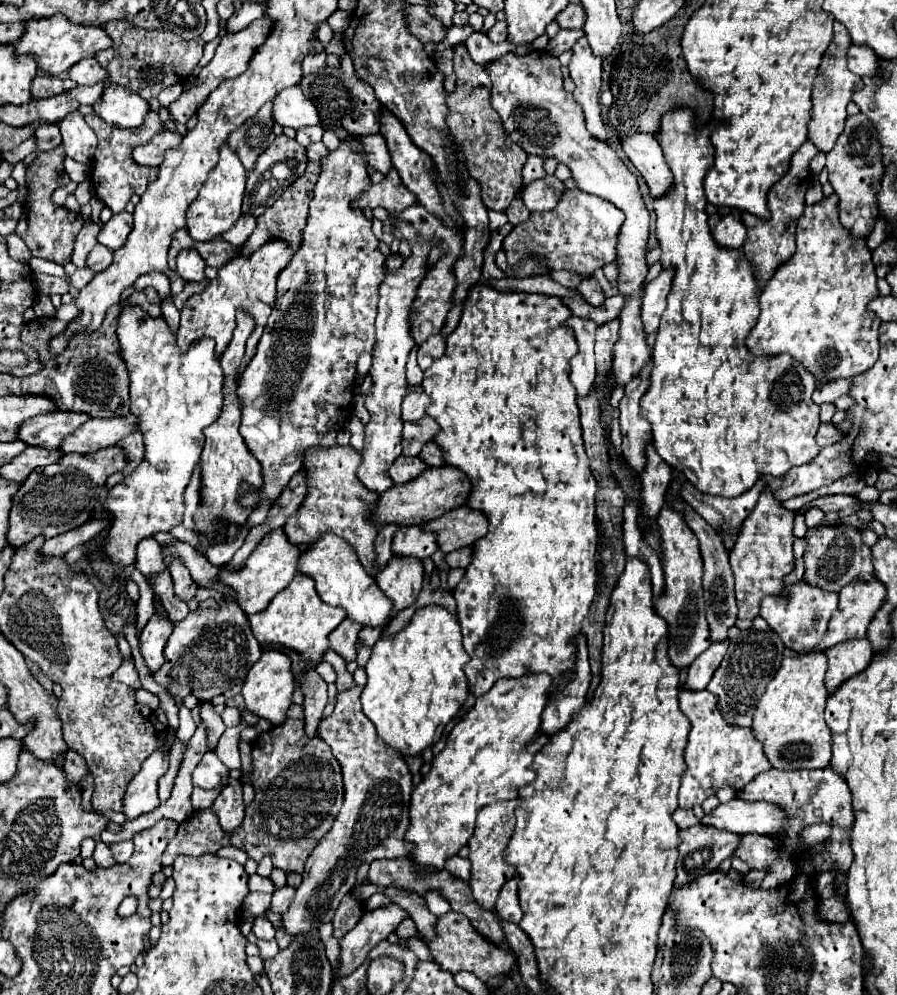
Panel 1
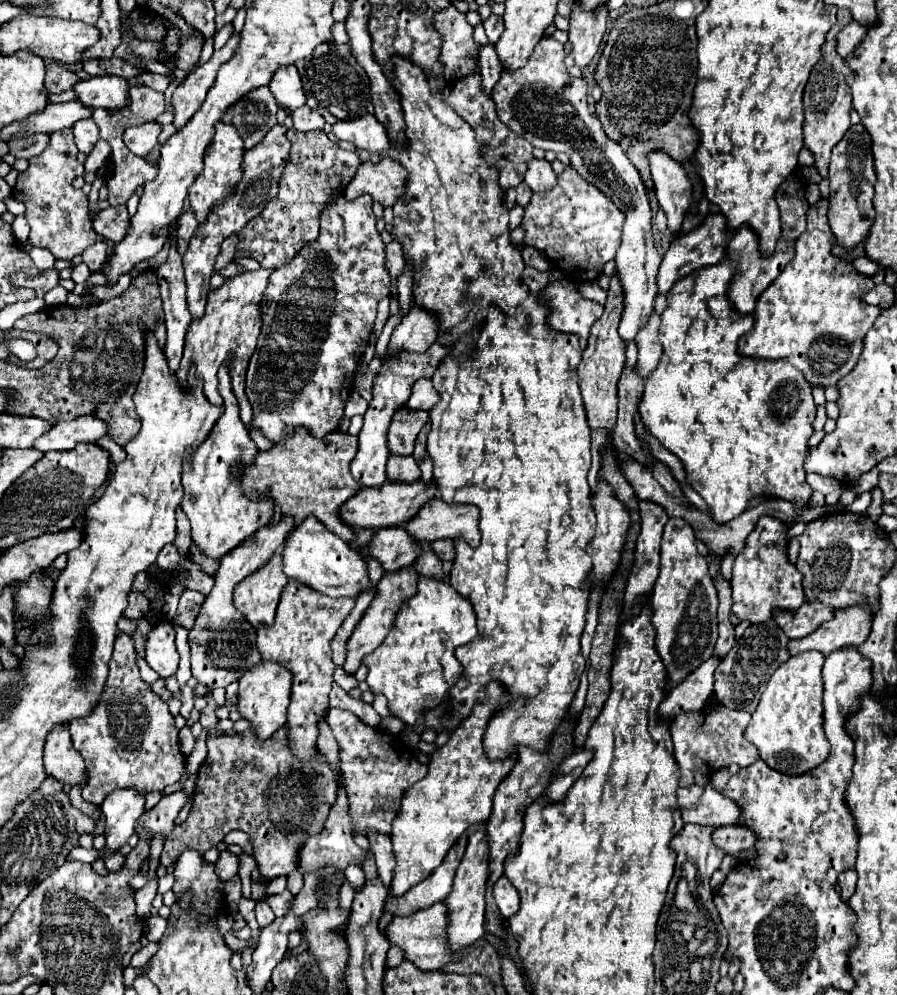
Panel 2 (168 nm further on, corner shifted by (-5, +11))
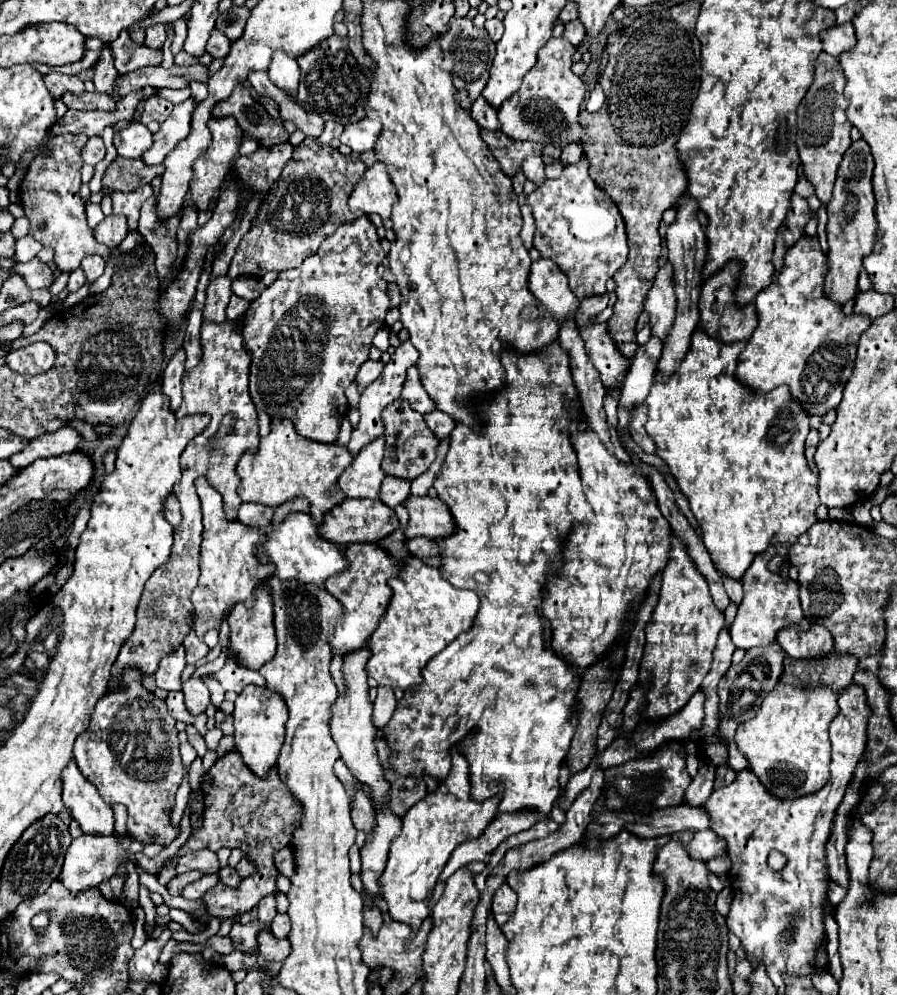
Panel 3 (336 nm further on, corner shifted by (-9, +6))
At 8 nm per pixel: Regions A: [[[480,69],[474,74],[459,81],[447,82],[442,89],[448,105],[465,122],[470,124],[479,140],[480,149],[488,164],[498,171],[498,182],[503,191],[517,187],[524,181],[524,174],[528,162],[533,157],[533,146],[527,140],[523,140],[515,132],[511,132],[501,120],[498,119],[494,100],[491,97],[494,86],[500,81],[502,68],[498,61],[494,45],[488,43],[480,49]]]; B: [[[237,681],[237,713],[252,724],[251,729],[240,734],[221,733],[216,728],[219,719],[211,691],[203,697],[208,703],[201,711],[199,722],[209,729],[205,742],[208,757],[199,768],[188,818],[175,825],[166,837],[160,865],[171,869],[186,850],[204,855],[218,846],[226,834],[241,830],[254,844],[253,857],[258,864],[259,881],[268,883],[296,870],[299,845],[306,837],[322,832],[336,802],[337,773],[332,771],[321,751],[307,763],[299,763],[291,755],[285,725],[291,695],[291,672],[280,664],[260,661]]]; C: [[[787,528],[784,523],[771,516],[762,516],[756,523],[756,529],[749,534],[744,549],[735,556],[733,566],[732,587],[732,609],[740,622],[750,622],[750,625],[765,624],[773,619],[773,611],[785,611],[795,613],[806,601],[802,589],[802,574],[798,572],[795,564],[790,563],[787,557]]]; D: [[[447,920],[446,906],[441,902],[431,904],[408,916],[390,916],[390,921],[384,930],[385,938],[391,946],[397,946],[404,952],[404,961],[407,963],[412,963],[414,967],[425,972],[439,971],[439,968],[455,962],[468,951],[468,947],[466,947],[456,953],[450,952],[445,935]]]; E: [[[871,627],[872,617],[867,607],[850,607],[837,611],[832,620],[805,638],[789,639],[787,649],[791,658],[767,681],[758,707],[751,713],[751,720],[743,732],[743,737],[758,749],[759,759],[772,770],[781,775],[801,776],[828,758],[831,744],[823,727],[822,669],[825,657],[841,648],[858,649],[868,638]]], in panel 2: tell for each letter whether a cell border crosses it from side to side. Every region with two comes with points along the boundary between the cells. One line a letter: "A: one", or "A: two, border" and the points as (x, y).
A: two, border (479, 71), (481, 91), (490, 96)
B: two, border (285, 725), (282, 725), (268, 739), (260, 741), (254, 736), (251, 728)
C: one
D: one
E: two, border (791, 656), (801, 651), (816, 650), (824, 657)

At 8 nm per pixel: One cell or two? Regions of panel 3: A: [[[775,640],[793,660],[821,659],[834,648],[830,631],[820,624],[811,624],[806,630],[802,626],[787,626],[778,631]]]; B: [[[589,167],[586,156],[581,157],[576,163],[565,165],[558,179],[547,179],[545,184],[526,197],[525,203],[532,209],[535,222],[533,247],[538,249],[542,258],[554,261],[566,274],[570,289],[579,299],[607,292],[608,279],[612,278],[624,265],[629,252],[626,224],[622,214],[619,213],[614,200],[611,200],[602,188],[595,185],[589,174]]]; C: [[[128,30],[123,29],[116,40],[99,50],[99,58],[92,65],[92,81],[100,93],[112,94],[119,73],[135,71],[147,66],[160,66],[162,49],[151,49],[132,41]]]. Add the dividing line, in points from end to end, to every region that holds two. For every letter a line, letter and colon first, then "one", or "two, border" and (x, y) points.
A: one
B: one
C: two, border (111, 43), (113, 65), (120, 72)

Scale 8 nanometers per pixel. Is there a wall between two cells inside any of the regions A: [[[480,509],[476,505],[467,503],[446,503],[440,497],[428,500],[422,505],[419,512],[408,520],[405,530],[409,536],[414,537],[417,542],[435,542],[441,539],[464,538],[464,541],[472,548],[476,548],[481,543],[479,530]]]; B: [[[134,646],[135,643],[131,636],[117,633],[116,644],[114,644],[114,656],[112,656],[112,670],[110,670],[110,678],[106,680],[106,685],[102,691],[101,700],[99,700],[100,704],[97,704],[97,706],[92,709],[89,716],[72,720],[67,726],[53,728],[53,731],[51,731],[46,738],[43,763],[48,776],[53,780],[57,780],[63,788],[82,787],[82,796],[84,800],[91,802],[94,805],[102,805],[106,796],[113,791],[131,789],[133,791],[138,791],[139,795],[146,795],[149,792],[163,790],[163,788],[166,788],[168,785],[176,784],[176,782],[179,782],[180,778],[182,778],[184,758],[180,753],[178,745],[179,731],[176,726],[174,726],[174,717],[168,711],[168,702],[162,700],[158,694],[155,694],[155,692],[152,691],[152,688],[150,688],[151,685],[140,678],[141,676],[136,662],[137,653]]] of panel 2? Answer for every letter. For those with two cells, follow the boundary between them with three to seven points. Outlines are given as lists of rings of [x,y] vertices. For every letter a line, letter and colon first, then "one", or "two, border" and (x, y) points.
A: one
B: two, border (67, 726), (70, 743), (81, 756), (88, 773), (87, 782), (82, 787)

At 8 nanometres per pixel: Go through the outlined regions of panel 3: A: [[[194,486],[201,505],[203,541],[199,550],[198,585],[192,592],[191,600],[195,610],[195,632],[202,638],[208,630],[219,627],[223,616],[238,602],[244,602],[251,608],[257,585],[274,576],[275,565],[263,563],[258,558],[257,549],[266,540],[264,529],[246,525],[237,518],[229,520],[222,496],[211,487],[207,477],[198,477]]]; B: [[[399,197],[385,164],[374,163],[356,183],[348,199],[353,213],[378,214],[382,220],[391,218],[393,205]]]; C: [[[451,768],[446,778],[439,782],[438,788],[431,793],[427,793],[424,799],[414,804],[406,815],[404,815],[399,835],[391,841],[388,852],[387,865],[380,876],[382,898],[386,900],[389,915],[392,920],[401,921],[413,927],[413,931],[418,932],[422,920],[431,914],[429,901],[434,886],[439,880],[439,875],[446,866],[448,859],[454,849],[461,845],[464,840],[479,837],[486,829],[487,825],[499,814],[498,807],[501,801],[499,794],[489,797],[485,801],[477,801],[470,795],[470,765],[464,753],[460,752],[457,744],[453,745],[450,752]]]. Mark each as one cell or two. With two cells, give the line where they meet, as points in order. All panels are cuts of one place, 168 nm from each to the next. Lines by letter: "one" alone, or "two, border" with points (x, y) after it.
A: one
B: one
C: one

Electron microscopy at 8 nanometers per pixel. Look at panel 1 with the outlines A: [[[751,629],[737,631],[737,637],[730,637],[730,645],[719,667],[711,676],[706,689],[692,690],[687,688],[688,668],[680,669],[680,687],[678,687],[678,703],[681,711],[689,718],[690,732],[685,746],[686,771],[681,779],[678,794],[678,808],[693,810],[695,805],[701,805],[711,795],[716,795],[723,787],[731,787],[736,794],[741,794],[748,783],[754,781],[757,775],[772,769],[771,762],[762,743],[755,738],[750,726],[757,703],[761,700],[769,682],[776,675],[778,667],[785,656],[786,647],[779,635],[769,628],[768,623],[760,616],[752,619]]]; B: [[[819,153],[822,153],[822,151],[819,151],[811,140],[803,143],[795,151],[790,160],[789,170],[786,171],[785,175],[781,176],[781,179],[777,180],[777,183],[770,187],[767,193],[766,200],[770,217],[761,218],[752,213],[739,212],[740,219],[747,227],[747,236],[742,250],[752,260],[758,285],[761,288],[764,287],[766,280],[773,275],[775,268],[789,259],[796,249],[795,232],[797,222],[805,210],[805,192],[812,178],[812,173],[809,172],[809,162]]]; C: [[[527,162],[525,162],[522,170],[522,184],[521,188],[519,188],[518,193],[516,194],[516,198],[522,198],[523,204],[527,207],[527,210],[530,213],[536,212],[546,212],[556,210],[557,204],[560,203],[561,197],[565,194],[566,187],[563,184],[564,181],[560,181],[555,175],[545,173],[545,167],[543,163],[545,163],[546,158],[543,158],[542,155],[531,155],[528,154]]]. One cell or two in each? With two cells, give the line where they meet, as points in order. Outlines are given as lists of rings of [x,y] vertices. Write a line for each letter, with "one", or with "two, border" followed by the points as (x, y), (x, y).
A: two, border (706, 690), (714, 696), (717, 702), (716, 709), (729, 724), (749, 728)
B: one
C: two, border (545, 173), (543, 176), (533, 180), (522, 191), (522, 197)

